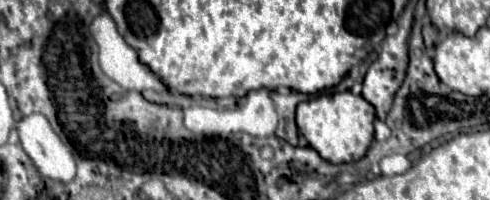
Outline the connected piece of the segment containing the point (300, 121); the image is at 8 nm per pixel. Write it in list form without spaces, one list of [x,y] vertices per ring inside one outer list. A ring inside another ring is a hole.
[[[337,91],[337,93],[321,93],[309,101],[299,103],[297,107],[297,127],[299,133],[309,141],[309,145],[327,161],[331,163],[351,163],[361,159],[371,141],[373,141],[373,121],[375,121],[375,107],[365,101],[361,95],[353,95],[351,91]]]

